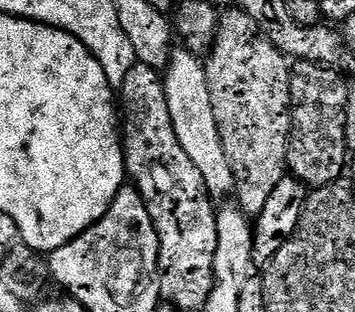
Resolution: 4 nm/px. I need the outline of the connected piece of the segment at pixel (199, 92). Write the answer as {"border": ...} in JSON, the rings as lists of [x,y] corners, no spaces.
{"border":[[[187,49],[178,51],[171,56],[164,81],[168,107],[172,111],[172,123],[176,126],[178,141],[182,141],[182,147],[186,149],[190,159],[200,167],[200,172],[208,185],[208,194],[213,197],[228,195],[237,186],[236,173],[220,139],[220,120],[216,117],[216,101],[212,98],[208,72],[205,64],[191,51]]]}

